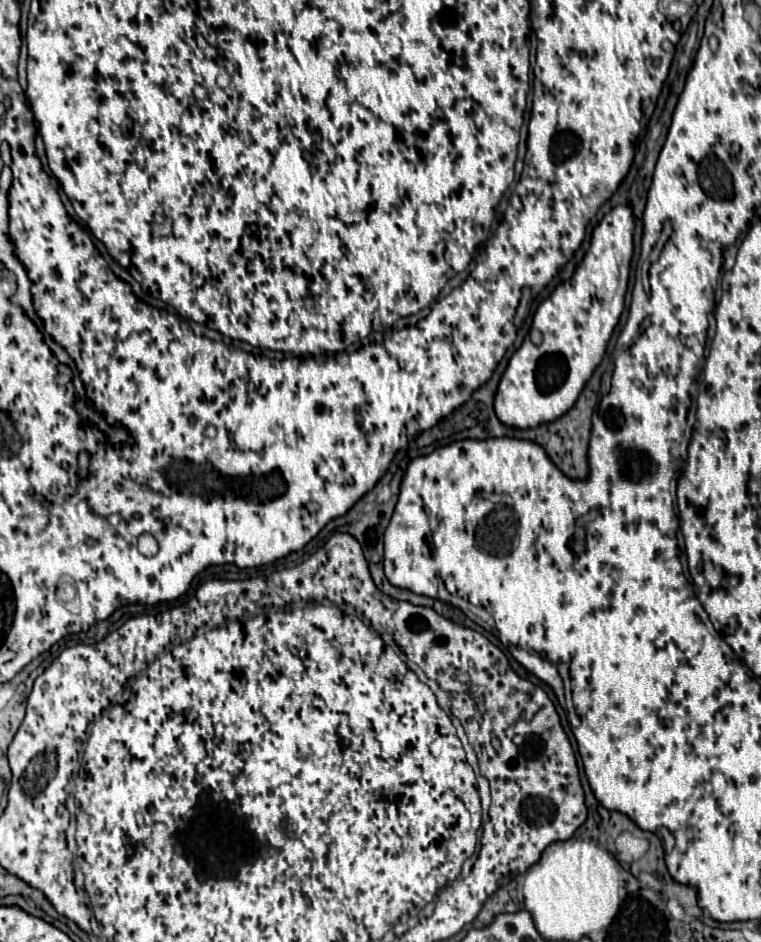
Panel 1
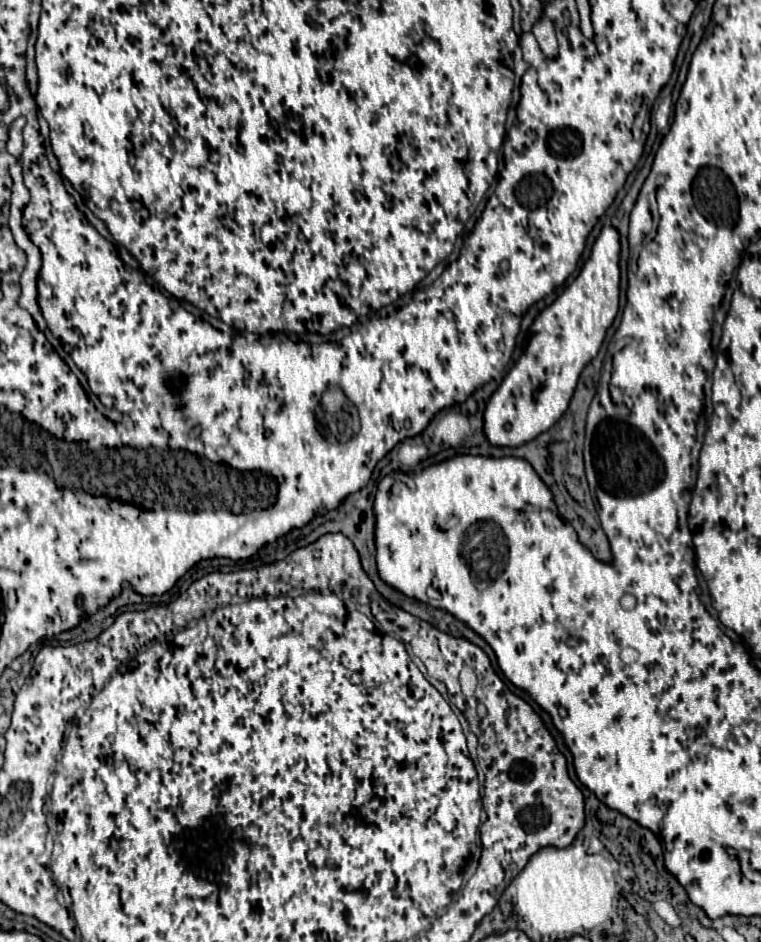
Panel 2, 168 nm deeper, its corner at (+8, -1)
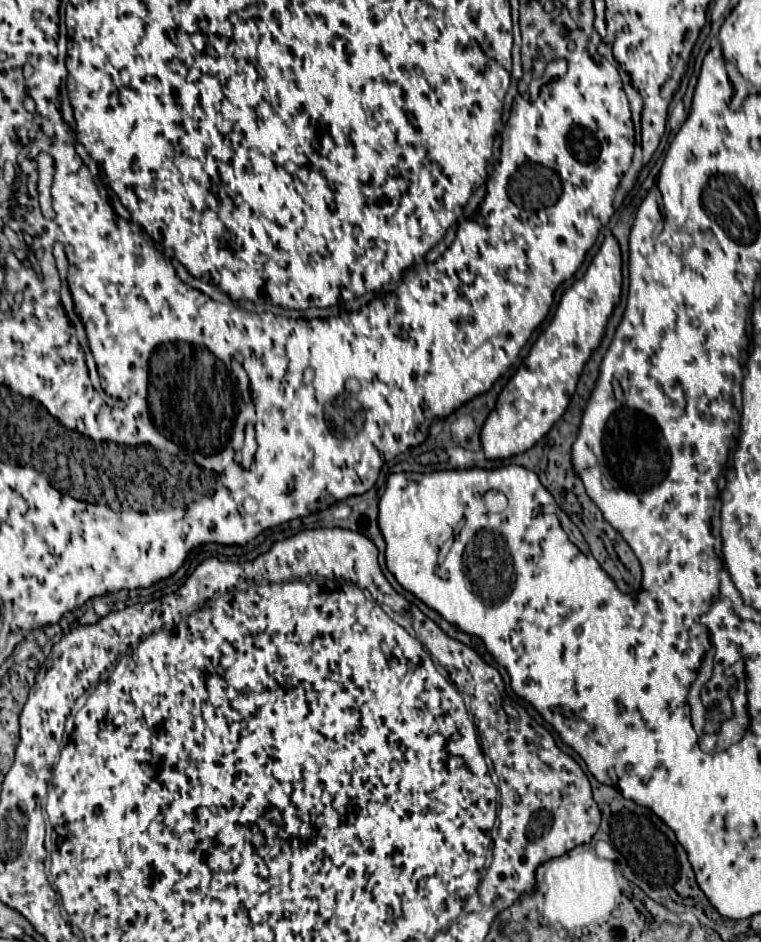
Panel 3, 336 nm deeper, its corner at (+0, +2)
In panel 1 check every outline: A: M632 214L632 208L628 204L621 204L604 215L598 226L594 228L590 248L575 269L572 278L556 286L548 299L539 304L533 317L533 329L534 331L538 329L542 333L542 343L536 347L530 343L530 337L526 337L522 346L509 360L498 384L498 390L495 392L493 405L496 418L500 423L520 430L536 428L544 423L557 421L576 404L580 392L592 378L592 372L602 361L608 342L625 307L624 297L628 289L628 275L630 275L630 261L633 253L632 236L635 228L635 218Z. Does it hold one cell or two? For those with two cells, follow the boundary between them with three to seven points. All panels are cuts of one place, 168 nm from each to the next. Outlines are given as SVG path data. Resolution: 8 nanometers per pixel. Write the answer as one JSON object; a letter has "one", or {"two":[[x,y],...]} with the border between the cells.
{"A":"one"}

